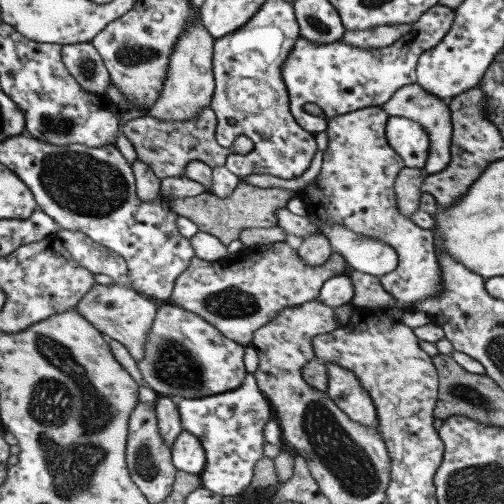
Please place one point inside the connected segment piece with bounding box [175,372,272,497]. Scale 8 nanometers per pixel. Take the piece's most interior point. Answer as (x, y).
(229, 426)

